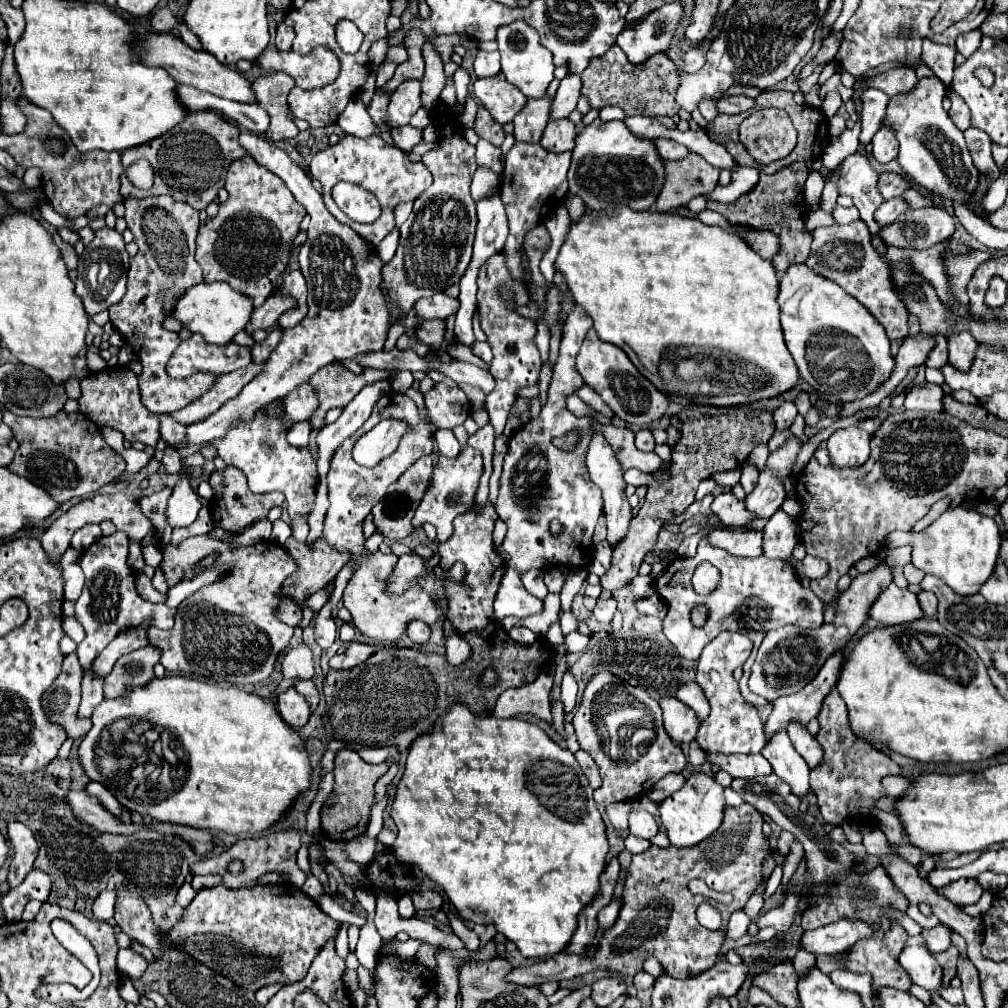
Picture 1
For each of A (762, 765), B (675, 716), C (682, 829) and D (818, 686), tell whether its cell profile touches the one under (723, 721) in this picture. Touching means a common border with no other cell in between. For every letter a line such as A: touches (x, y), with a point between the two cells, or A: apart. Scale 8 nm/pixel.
A: touches (734, 753)
B: touches (698, 730)
C: apart
D: touches (764, 732)

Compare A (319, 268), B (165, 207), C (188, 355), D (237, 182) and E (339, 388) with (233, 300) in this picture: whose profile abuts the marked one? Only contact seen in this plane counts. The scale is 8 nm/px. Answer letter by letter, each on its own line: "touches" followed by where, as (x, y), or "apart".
A: apart
B: touches (183, 294)
C: touches (209, 341)
D: touches (233, 288)
E: apart

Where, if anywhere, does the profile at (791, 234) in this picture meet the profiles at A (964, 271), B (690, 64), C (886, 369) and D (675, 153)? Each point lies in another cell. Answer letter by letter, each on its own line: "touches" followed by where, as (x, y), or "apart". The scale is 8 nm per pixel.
A: apart
B: apart
C: touches (789, 267)
D: apart

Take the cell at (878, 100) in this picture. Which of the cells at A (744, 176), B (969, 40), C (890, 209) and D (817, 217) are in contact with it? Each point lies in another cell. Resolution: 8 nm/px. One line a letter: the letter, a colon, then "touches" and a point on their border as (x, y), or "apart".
A: apart
B: apart
C: apart
D: apart

